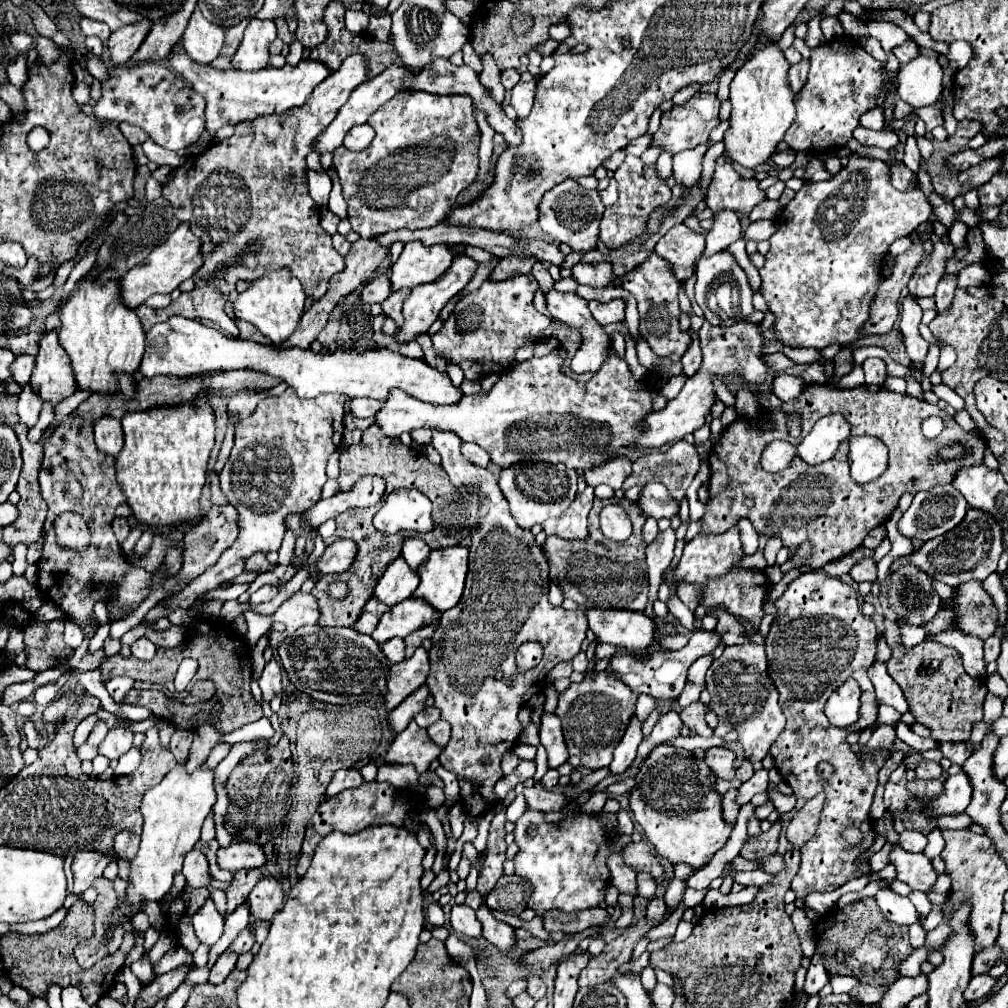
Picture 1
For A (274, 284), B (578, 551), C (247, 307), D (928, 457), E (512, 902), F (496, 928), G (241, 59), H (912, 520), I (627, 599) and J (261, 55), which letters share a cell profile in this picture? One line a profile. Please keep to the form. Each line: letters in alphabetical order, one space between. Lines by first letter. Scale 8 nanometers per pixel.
A C
B I
D
E
F
G J
H

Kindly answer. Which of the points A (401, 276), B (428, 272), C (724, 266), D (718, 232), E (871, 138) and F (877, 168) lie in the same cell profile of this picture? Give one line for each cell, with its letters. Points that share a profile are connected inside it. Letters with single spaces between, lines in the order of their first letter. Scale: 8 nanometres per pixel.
A B
C
D
E
F

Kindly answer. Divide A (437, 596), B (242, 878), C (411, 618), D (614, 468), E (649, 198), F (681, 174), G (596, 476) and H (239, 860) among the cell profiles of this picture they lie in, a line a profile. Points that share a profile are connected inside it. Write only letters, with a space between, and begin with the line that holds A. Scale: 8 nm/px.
A
B
C
D G
E
F
H

